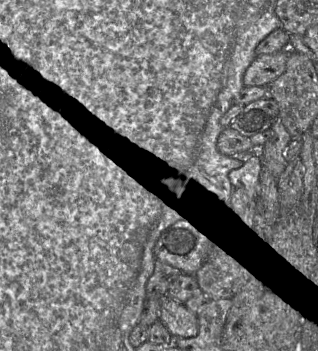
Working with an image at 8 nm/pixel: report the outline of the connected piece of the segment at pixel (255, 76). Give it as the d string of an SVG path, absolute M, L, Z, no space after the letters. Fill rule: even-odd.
M290 49L257 56L243 76L244 87L265 87L286 69Z

